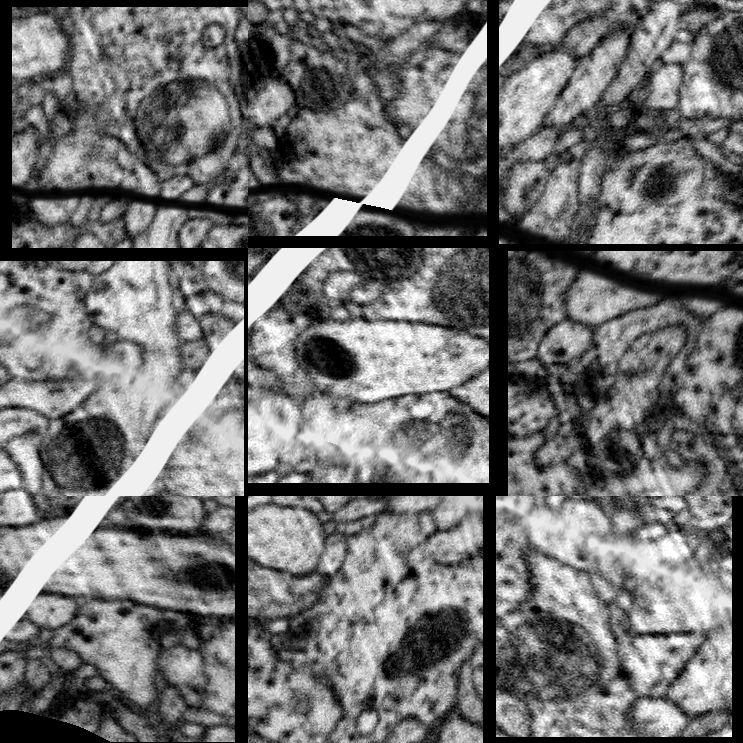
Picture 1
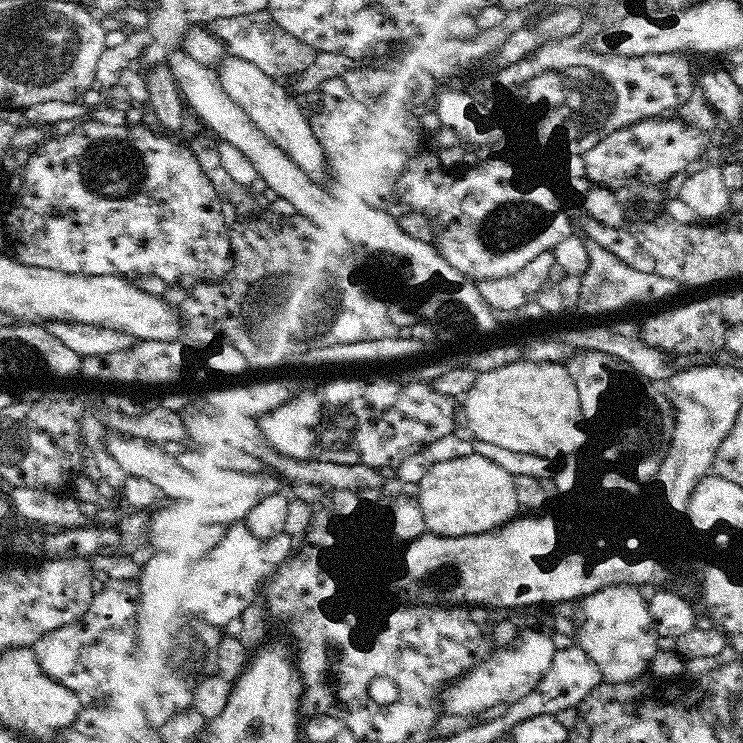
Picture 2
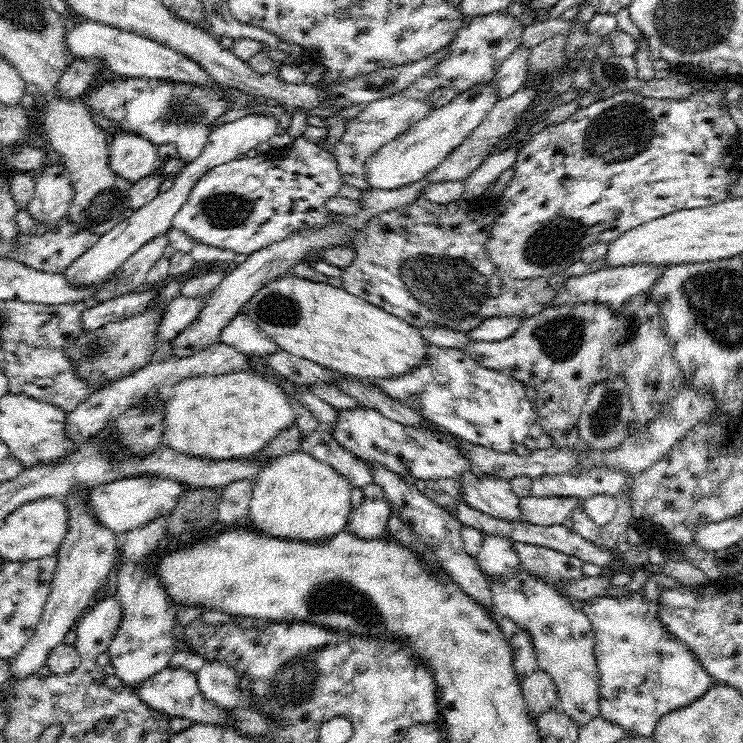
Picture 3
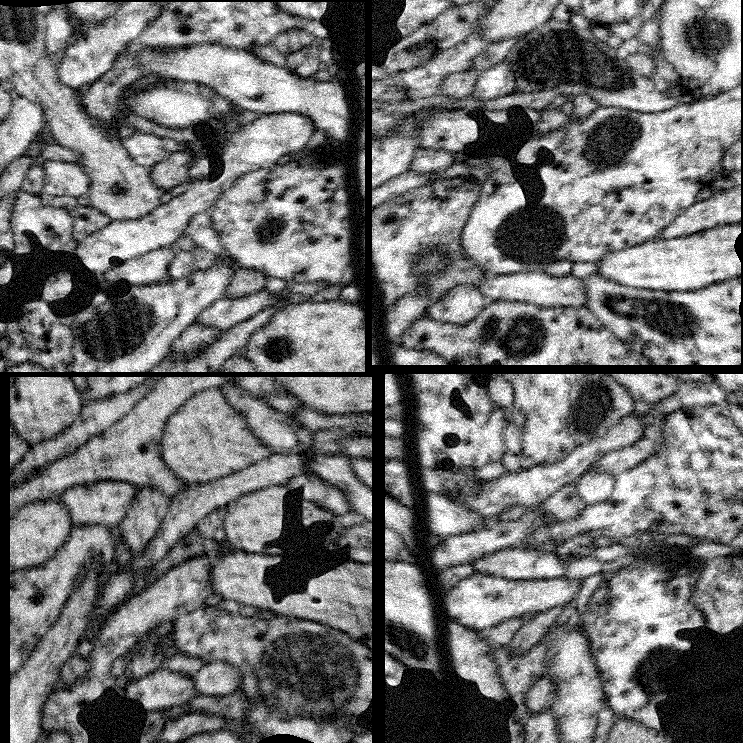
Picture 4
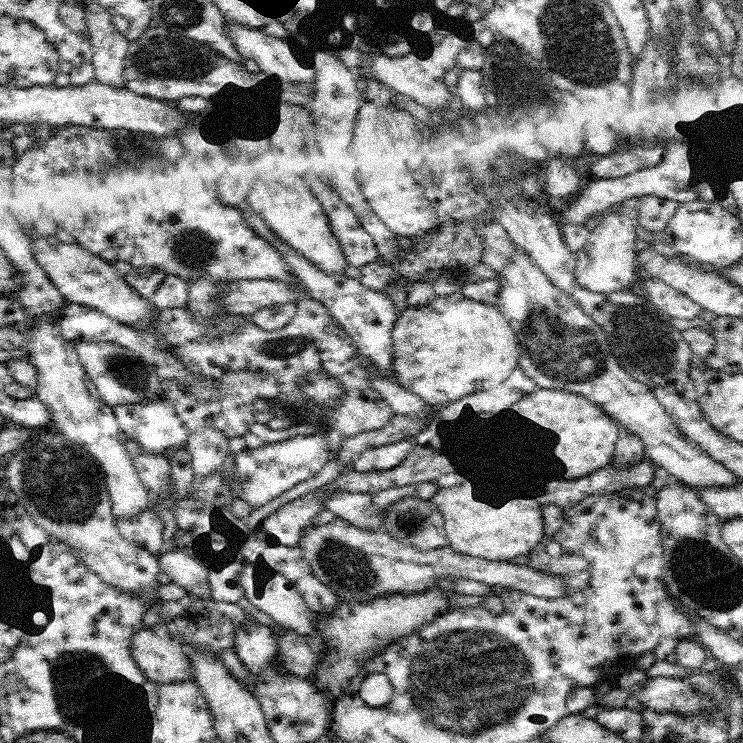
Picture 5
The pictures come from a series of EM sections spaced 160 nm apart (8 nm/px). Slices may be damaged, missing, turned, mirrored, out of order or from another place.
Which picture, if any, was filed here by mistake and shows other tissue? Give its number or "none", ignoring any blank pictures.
none

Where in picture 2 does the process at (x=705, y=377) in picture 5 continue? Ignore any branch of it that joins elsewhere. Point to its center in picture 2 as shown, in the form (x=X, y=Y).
(x=705, y=401)

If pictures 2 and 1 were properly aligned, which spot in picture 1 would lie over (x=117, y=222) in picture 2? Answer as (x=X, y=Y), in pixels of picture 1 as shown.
(x=646, y=234)

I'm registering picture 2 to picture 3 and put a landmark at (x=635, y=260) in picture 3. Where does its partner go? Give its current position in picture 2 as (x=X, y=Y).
(x=111, y=321)

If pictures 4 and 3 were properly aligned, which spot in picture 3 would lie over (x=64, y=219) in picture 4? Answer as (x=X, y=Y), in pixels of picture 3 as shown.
(x=45, y=245)

